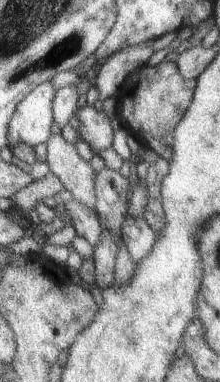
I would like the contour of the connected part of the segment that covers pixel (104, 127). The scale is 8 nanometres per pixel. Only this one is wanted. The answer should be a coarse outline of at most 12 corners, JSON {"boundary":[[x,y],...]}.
{"boundary":[[86,104],[73,123],[95,152],[113,144],[111,120]]}

